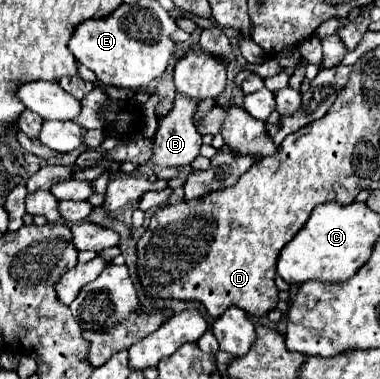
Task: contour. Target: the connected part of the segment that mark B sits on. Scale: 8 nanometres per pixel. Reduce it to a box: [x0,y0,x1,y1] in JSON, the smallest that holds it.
[151,92,201,166]

